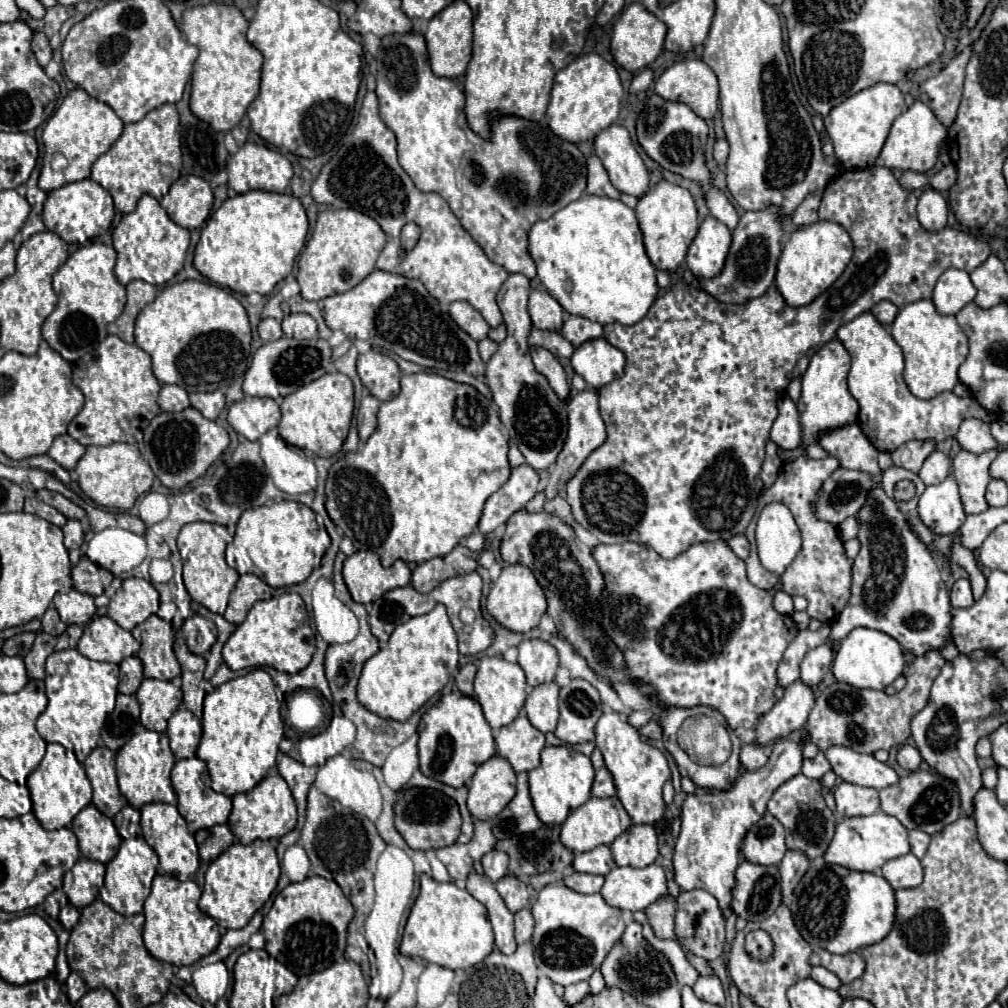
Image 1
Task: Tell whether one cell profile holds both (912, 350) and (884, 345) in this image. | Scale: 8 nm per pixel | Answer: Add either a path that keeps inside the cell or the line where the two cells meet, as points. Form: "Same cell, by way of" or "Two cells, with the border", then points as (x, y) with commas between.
Two cells, with the border (889, 328), (890, 335), (893, 336), (895, 342), (897, 342), (898, 344), (898, 347), (901, 347), (902, 355), (904, 356), (903, 378), (909, 390)

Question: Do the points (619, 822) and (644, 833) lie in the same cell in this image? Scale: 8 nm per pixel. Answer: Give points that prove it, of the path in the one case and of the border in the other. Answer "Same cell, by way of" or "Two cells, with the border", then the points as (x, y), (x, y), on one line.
Two cells, with the border (610, 846), (621, 834), (623, 834), (623, 832), (626, 832), (633, 824)

